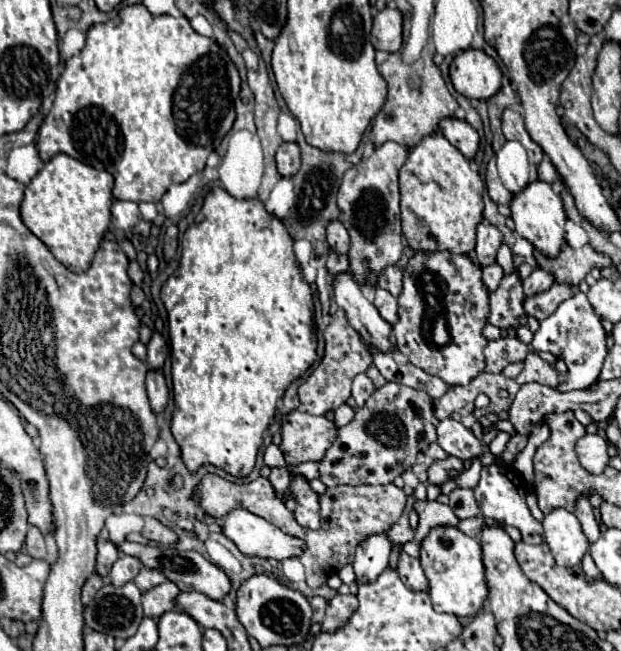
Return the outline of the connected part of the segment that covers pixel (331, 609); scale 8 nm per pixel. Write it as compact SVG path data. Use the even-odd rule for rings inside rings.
M336 594L326 608L326 618L322 622L324 630L338 630L344 626L344 622L352 616L352 610L356 610L356 596L354 594Z

